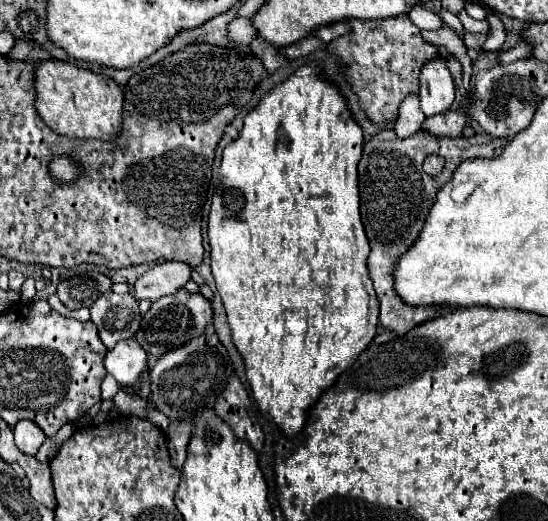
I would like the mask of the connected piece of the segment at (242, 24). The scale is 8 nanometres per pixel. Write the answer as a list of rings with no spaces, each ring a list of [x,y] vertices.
[[[234,19],[232,25],[228,27],[228,41],[234,43],[250,43],[254,39],[254,27],[250,25],[248,19]]]

